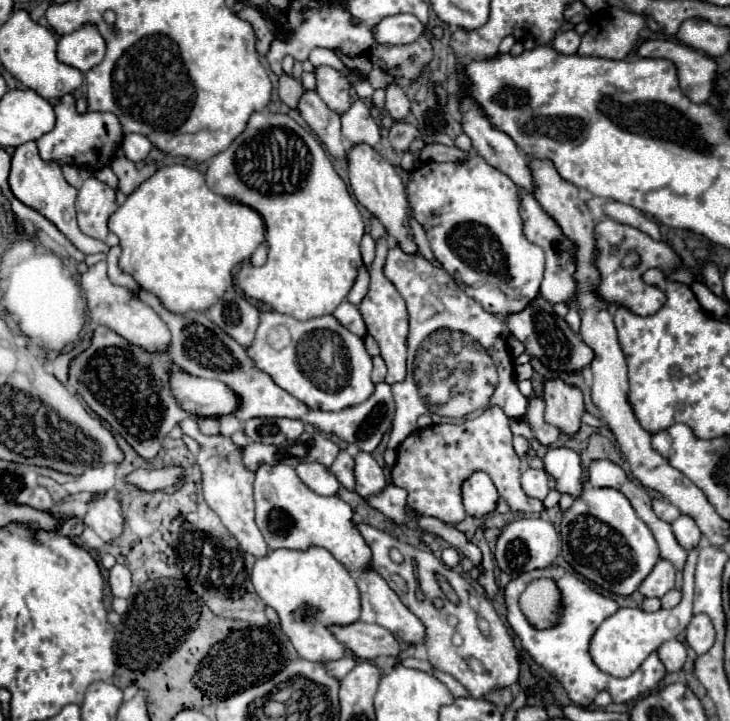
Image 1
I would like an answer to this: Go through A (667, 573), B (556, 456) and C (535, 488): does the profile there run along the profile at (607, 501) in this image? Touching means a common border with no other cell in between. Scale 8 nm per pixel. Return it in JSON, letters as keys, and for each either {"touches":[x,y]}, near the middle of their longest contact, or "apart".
{"A":{"touches":[648,574]},"B":{"touches":[580,492]},"C":"apart"}

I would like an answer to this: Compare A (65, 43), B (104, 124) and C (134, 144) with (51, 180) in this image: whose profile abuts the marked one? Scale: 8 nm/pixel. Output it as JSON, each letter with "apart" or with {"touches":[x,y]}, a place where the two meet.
{"A":"apart","B":{"touches":[45,159]},"C":"apart"}

